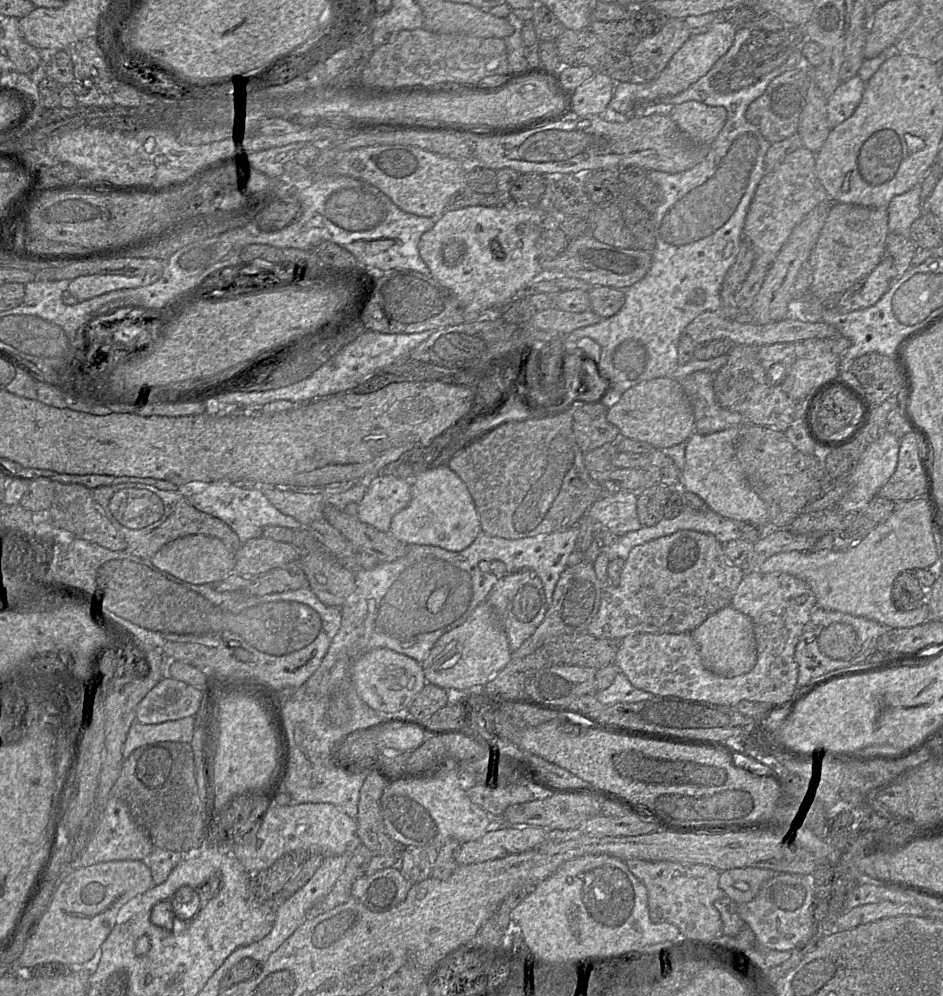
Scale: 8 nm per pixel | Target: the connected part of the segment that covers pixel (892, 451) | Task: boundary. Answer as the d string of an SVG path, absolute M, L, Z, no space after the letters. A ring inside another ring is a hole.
M889 432L872 443L847 476L848 490L834 507L842 511L865 509L893 475L899 449L900 438Z

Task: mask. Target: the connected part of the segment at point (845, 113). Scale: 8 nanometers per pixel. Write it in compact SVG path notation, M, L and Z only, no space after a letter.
M858 75L841 82L827 100L827 121L833 129L849 118L861 102L866 83Z

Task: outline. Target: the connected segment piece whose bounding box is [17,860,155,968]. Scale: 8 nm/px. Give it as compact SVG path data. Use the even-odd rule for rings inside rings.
M143 860L100 862L66 872L50 904L17 959L21 968L56 961L70 968L82 967L101 947L116 925L120 908L154 886L151 870Z

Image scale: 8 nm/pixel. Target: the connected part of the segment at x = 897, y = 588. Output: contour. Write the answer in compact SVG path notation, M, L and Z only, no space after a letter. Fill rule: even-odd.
M904 571L897 576L892 587L892 601L900 611L910 611L926 602L927 591L922 588L914 571Z

